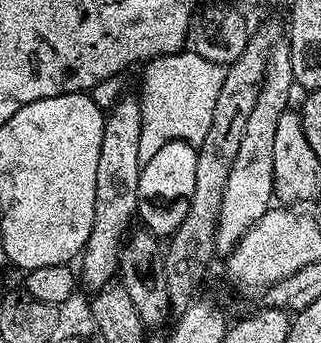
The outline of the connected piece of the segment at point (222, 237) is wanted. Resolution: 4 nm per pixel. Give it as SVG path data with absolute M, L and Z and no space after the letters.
M276 41L271 48L270 58L267 64L267 75L269 79L269 98L271 102L264 101L261 106L261 116L256 116L247 121L245 136L241 140L237 157L233 160L233 172L229 172L229 181L225 184L225 196L221 196L221 212L217 220L217 232L215 233L215 248L219 252L230 252L235 245L265 216L265 212L272 209L275 198L275 156L277 147L275 141L279 138L279 125L283 122L283 113L291 102L291 90L296 89L295 77L293 76L293 56L290 45L286 41Z

